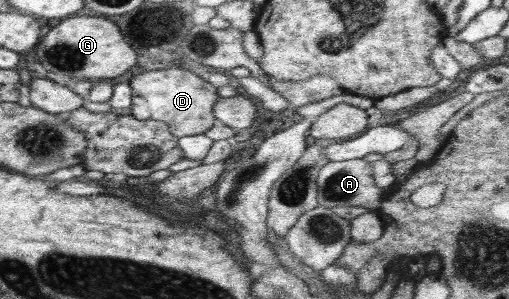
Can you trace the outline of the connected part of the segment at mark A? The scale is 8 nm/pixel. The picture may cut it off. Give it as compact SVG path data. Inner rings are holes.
M362 158L342 160L342 162L328 162L320 169L316 179L317 199L320 206L361 206L369 211L381 208L385 199L382 188L378 188L373 178L373 168Z

